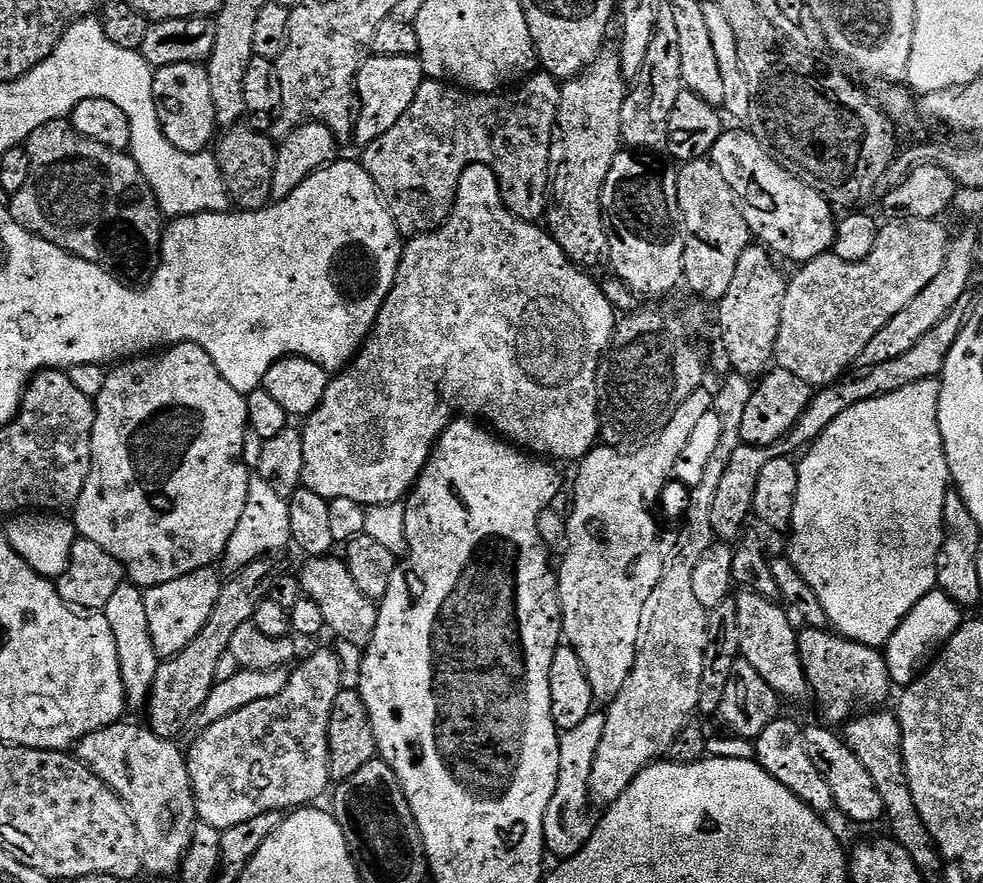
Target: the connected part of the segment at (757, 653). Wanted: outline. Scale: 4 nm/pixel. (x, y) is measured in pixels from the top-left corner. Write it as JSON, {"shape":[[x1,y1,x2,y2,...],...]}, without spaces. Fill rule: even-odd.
{"shape":[[740,590,735,593,734,599,738,610,741,657,750,662,750,666,754,666,754,670,758,670,762,678,766,678,777,696,785,701,800,700,804,695,807,697,810,689,806,674,802,670,796,641,798,628,797,625,792,625,793,617,777,601,767,600,762,594]]}

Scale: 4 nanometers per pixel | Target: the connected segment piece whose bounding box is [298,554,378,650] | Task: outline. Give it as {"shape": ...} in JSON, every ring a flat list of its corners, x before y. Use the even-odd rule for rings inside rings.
{"shape":[[336,554,314,556,307,563,308,565,298,572,300,586,303,595,318,602,318,606,322,609,325,629,329,633,332,631,337,641,345,640,362,650,367,648,374,634,374,626,378,626,377,601,366,598,366,594,358,590,347,563,341,557,339,560]]}

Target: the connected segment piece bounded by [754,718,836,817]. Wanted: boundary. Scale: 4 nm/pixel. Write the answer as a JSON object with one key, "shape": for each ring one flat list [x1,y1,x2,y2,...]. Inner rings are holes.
{"shape":[[778,718,770,722,766,730,762,730,762,734,754,742,754,759,762,766,762,770,766,770,766,774,770,774,770,778,782,782,782,786,786,786,786,790,790,790,798,799,806,802,810,810,814,810,822,817,827,817,828,812,830,814,836,812,836,803,830,794,830,785,822,778,818,766,810,762,810,753,806,751,804,728,796,725,792,720,784,719]]}

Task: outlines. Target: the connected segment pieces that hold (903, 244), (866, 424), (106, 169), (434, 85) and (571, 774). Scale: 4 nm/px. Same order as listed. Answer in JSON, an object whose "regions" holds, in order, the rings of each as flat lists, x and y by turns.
{"regions":[[[893,220,881,227,870,258,862,262,842,262,835,254,825,254,797,267,796,277,788,280,786,302,782,302,782,324,778,326,774,357,779,368,790,370,794,378,802,378,802,382,813,386,837,383,849,371,847,368,859,361,870,338,874,338,898,310,910,306,910,302,926,290,927,284,934,282,938,270,942,270,950,243,950,232,942,225,940,220]],[[933,378,914,382,914,386,902,386,902,390,894,390,894,394,886,394,878,398,870,398,866,402,858,402,850,406,830,426,826,426,816,441,803,453,798,460,798,498,794,502,794,518,790,529,792,541,786,549,792,565,806,578,810,590,822,602,822,610,826,610,828,623,845,640,853,640,871,648,883,649,889,638,902,626,906,614,926,598,928,592,937,587,936,563,944,541,944,499,950,491,948,459,942,442,942,434,938,426,938,402,940,401,940,381]],[[67,119,51,120,46,126,38,126,38,130,30,134,26,147,32,173,26,178,22,190,11,193,10,211,14,222,33,236,40,236,86,262,108,269,125,286,148,285,160,264,166,217,158,206,154,190,150,190,146,178,142,178,142,170,138,170,138,162,134,162,131,154,110,150,110,146,102,146,102,142,78,134]],[[547,74,533,75,515,90,499,94,477,94,442,80,425,79,410,110,382,138,362,148,366,174,379,190,401,237,420,236,447,222,462,170,471,164,494,170,504,205,519,220,543,221,550,207,548,167,560,89,556,77]],[[603,711,593,712,582,721,574,730,563,733,560,737,560,749,558,750,558,786,554,790,554,798,550,798,550,806,546,806,546,818,544,819,544,847,549,853,557,857,557,861,569,860,574,854,586,846,592,837,592,829,596,826,597,817,592,816,594,811,590,803,588,791,590,790,590,770,594,770,594,754,598,754,598,742,602,742,602,730,606,730,606,715]]]}

